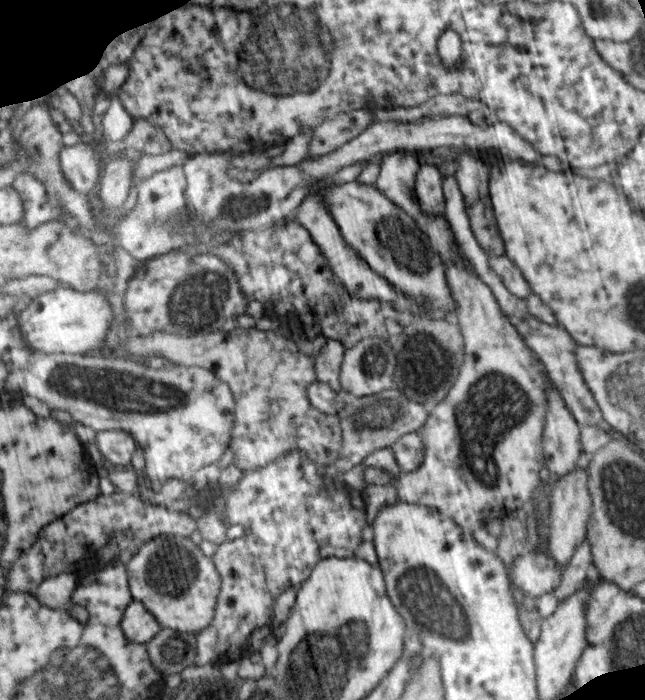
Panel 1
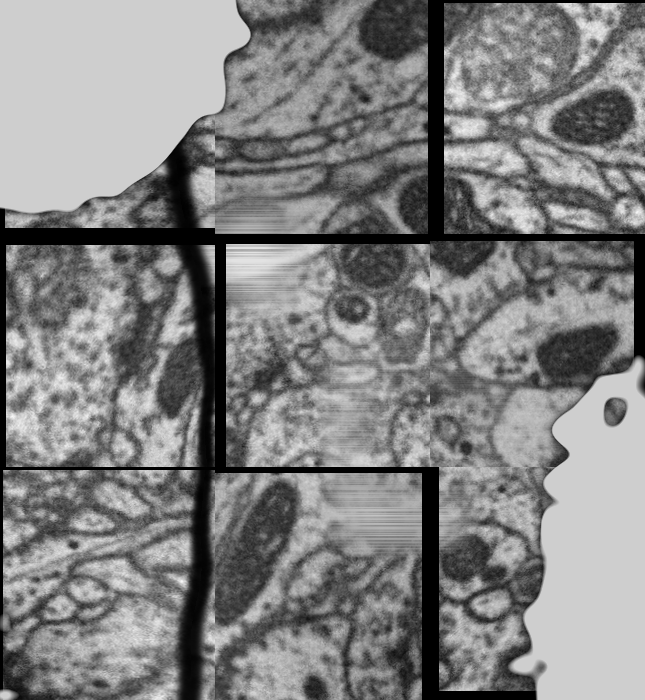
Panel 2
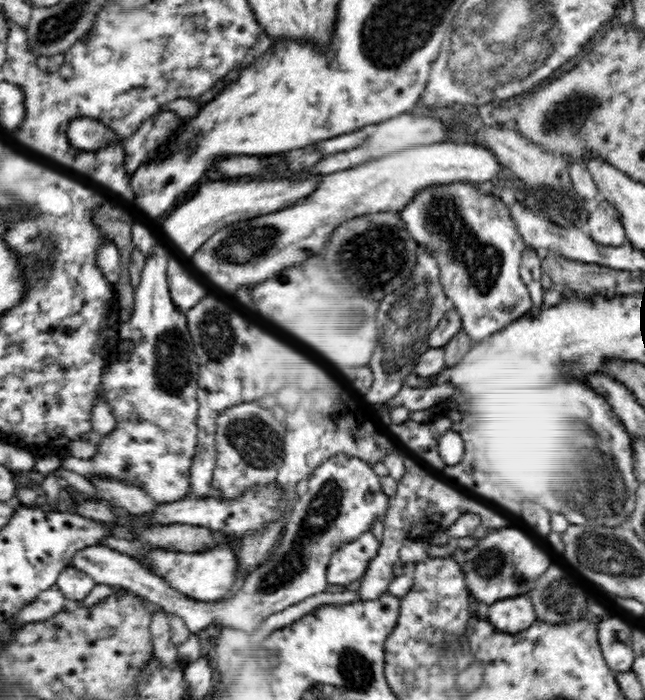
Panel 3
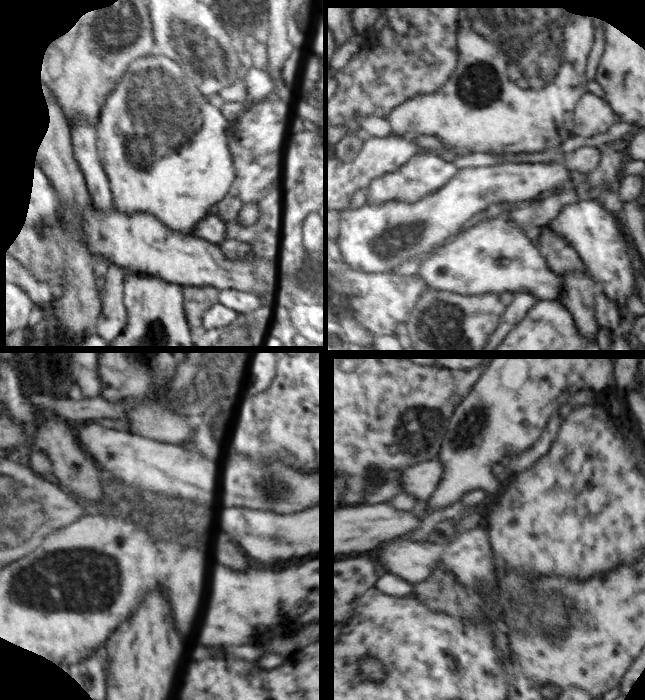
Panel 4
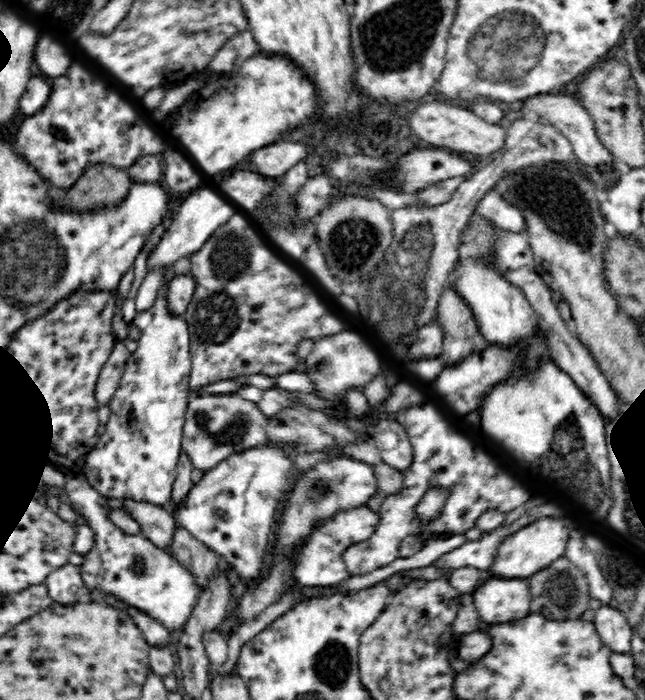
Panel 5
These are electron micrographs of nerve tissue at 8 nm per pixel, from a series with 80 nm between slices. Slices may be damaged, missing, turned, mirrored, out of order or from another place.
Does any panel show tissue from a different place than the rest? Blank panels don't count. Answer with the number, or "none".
none

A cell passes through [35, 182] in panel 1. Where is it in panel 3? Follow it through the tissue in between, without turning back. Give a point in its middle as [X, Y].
[343, 497]

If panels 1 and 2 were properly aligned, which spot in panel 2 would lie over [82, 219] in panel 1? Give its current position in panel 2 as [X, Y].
[131, 529]

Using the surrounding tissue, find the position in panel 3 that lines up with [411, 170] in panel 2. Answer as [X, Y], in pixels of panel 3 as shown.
[422, 182]

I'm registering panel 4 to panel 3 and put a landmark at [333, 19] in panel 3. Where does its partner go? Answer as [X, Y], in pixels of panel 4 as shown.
[131, 631]

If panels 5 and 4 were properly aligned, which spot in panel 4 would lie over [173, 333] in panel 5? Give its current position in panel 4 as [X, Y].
[460, 446]

